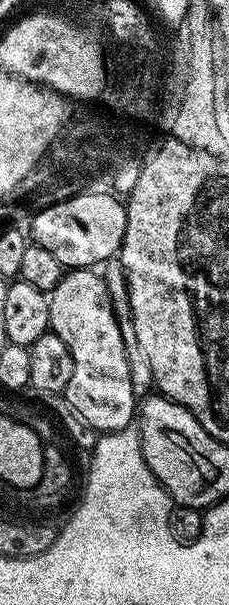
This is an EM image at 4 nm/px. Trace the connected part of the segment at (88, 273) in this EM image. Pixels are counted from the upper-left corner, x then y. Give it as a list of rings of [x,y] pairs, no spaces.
[[[92,268],[62,272],[48,299],[51,311],[49,328],[63,339],[63,343],[67,343],[67,351],[71,351],[73,360],[71,383],[67,383],[64,400],[98,434],[130,428],[139,401],[133,391],[123,335],[115,319],[113,300],[105,286],[104,276]]]

